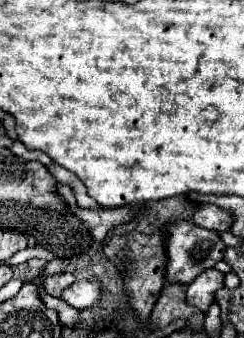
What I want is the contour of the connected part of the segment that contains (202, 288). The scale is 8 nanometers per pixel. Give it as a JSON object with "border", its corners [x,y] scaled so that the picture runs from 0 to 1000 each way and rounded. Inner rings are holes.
{"border":[[[848,796],[766,849],[766,896],[848,926],[865,891],[881,891],[889,855],[906,849],[914,849],[914,808],[898,808],[889,796]]]}

